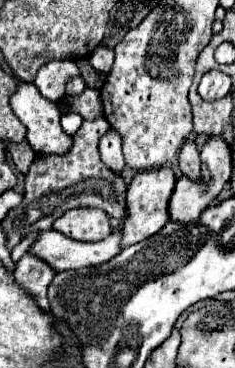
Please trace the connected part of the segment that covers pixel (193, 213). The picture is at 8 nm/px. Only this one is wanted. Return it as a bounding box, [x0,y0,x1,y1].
[169,175,215,221]

